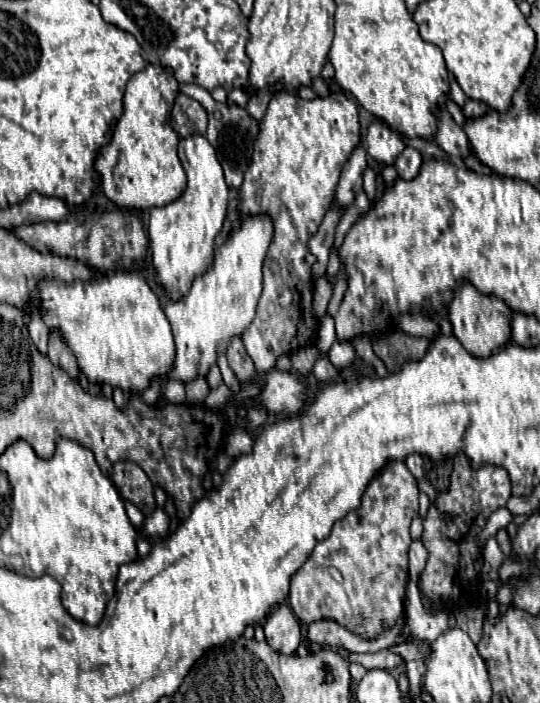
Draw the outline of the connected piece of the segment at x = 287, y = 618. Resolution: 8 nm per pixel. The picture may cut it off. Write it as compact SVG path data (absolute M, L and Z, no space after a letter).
M287 603L277 605L263 625L265 629L265 641L269 647L273 647L277 653L293 655L301 643L301 629L299 621L293 615L293 611L287 607Z

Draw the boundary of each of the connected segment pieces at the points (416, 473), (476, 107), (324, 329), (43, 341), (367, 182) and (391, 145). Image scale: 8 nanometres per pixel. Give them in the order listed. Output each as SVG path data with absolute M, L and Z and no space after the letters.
M419 453L407 455L403 463L405 463L405 465L407 465L407 469L409 469L411 473L413 473L413 477L415 477L415 479L421 479L421 477L425 475L425 467L423 467L423 457L421 457Z
M469 99L469 101L465 103L465 107L463 107L463 113L465 113L467 119L475 119L475 117L481 117L485 111L483 111L483 107L479 101Z
M325 315L325 317L319 321L319 336L316 341L316 347L321 354L327 354L335 341L334 318Z
M33 311L31 313L31 321L29 321L29 333L31 333L31 339L33 343L37 345L37 349L41 353L47 353L47 335L49 335L49 329L47 325L43 323L43 315L39 311Z
M371 167L365 169L365 175L363 175L363 187L365 187L365 193L367 197L373 201L377 197L377 189L375 189L375 171Z
M373 121L367 129L365 137L365 147L367 153L385 165L393 165L397 155L405 149L405 143L401 141L399 133L391 131L383 121Z

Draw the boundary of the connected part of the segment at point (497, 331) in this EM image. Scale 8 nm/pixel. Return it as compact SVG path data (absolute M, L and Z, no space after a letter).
M465 283L449 303L449 321L453 325L453 335L459 339L459 343L477 357L489 357L497 347L505 347L505 343L511 341L511 323L513 311L497 297L489 297L479 293L471 283Z

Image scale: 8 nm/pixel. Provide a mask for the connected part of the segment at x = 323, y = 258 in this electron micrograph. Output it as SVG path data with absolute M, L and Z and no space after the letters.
M329 209L325 213L323 223L319 225L319 231L307 243L309 253L315 257L313 279L319 279L319 277L325 275L325 267L327 267L327 261L329 261L329 251L331 251L331 245L333 245L333 233L335 233L335 227L337 227L337 221L341 219L341 215L343 215L341 209Z

